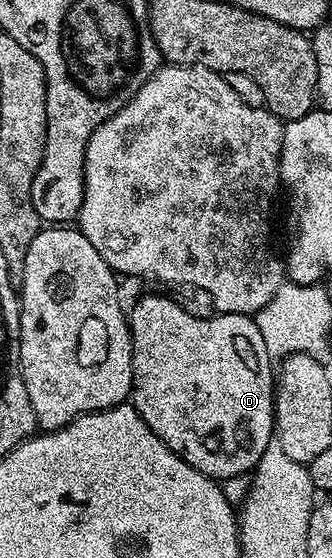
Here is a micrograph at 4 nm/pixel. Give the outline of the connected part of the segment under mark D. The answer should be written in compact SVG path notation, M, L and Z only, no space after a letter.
M147 294L135 307L129 310L131 328L131 351L133 352L133 380L131 381L130 405L149 424L149 428L177 456L181 456L193 468L216 480L235 478L238 474L250 475L255 465L264 458L265 448L272 445L275 434L275 396L277 393L277 374L271 371L273 359L269 356L269 348L265 348L265 340L261 340L261 332L257 328L254 317L245 314L216 313L215 318L200 316L192 312L186 305L178 306L171 298L158 298L155 294Z

